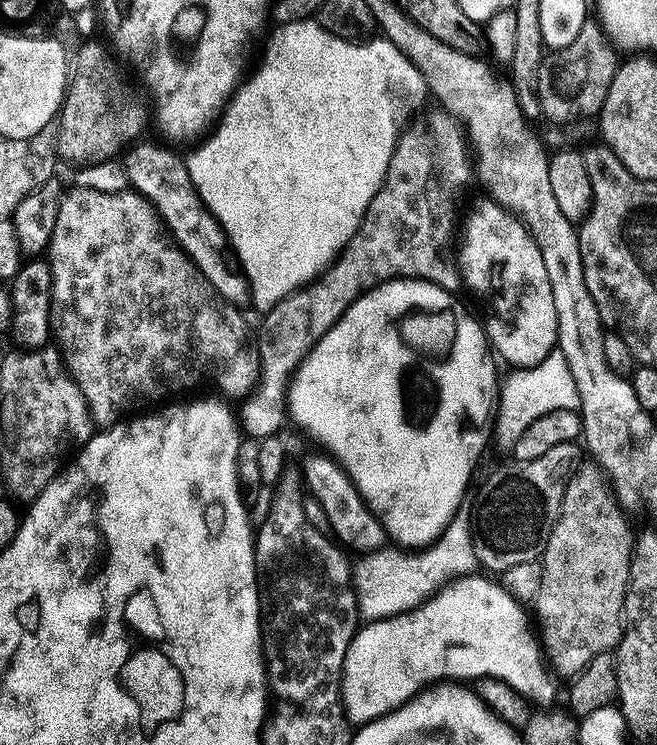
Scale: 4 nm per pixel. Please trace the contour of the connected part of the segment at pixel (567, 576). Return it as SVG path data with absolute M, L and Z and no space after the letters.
M584 464L568 480L564 497L560 500L560 513L556 525L551 525L542 553L542 578L535 594L534 605L540 615L542 644L549 653L554 652L556 666L565 678L581 672L598 654L612 652L620 641L620 629L624 614L624 595L632 561L633 533L628 533L628 520L612 493L613 485L599 464Z

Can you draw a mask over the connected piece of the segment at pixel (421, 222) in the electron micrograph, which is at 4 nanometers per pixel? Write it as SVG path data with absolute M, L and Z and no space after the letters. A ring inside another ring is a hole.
M401 132L399 140L396 141L396 149L390 158L390 166L386 170L386 178L374 194L354 238L339 252L336 259L332 261L313 280L309 280L302 288L282 298L274 307L267 309L264 320L264 329L260 332L260 372L255 387L247 396L243 397L244 404L238 408L238 424L249 437L263 438L275 436L281 430L284 420L289 419L288 415L288 386L300 367L305 356L318 341L328 333L342 318L342 314L354 303L363 292L369 292L384 284L388 280L428 280L445 288L447 292L455 293L456 287L461 287L462 277L457 261L448 251L449 243L440 236L440 228L437 228L436 200L428 196L428 152L436 148L436 140L432 136L420 136L420 132L412 132L412 136L405 136Z

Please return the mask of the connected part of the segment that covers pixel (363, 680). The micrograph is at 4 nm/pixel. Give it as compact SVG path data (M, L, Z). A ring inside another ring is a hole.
M469 574L467 576L461 576L460 579L445 584L439 592L433 592L423 604L420 604L417 608L410 609L408 612L403 612L397 616L391 616L385 620L373 620L365 623L363 625L365 628L362 629L356 637L353 635L351 639L349 639L348 649L344 655L344 663L342 665L342 671L344 671L344 680L342 679L342 703L345 709L352 710L352 707L357 703L357 710L364 712L368 708L368 704L364 700L400 700L399 702L414 700L429 686L439 685L436 684L439 680L446 680L442 682L468 682L464 680L472 680L471 682L476 682L481 678L501 680L506 686L512 688L517 695L523 697L525 701L531 702L533 705L535 705L534 703L540 704L536 706L551 705L548 703L550 703L556 696L556 684L552 681L552 676L548 673L547 666L544 665L545 653L542 651L541 641L538 639L534 628L534 633L532 633L532 628L528 625L528 616L524 613L525 605L517 600L515 596L509 594L503 586L497 583L497 581L495 584L494 581L487 580L487 578L492 579L487 575L484 575L485 577L476 575L477 574Z

